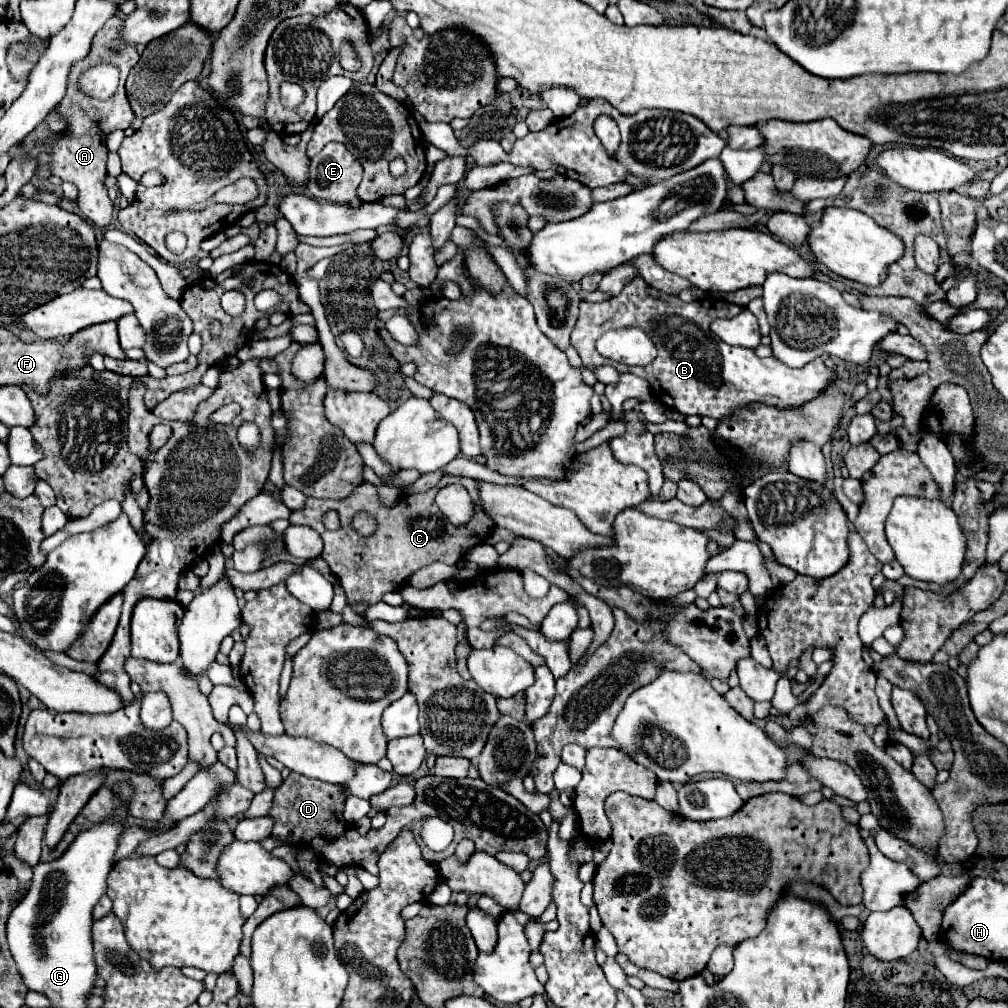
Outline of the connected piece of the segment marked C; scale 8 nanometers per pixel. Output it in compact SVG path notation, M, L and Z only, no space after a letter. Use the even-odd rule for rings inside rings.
M441 477L441 481L431 491L401 497L401 501L391 509L379 505L377 489L371 483L363 483L361 487L357 487L357 493L353 493L353 497L347 497L345 501L309 497L303 511L291 511L289 521L291 521L291 525L307 525L321 535L323 545L325 545L321 557L327 561L333 575L339 579L341 587L345 589L349 605L355 605L357 601L367 601L367 605L375 605L381 601L383 593L399 589L417 569L429 565L431 561L451 561L451 563L461 561L469 549L473 549L475 545L479 545L487 539L487 535L495 523L483 511L483 507L477 509L477 513L469 521L469 525L453 527L445 519L445 515L439 511L439 507L435 505L437 491L451 483L463 485L469 491L475 505L481 505L477 483L473 479L465 479L465 477ZM327 511L337 511L341 515L341 527L337 531L329 531L323 525L323 515ZM357 511L367 511L377 517L379 529L373 537L359 537L351 529L351 517Z

